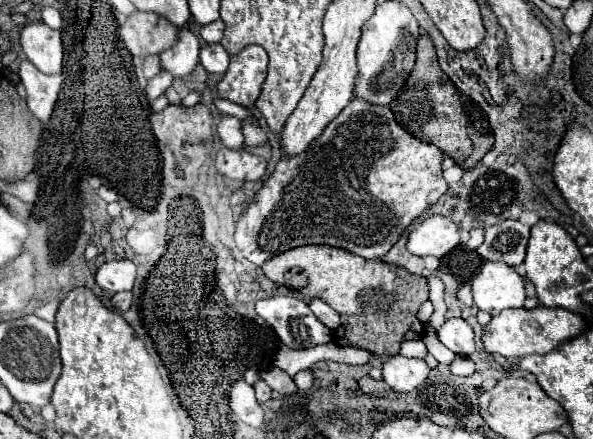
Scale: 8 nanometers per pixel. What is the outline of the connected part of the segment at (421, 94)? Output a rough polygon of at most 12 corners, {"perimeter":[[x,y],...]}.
{"perimeter":[[427,34],[391,110],[463,170],[493,146],[487,114]]}

